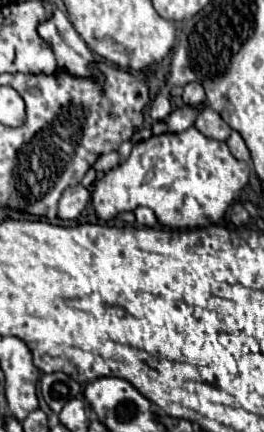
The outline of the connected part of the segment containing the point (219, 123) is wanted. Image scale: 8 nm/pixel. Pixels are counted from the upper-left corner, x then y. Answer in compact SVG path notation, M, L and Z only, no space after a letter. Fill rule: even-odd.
M205 106L201 112L199 112L199 116L197 116L197 120L195 120L195 128L201 132L201 134L205 134L207 138L213 138L213 140L227 140L229 138L229 134L231 134L231 128L223 122L223 118L215 112L215 110L211 110L209 106Z

